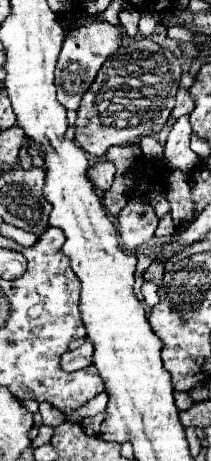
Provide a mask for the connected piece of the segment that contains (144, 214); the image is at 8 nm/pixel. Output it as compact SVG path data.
M131 199L123 211L119 213L119 237L121 245L133 253L153 239L153 233L159 225L159 217L155 215L149 201Z

